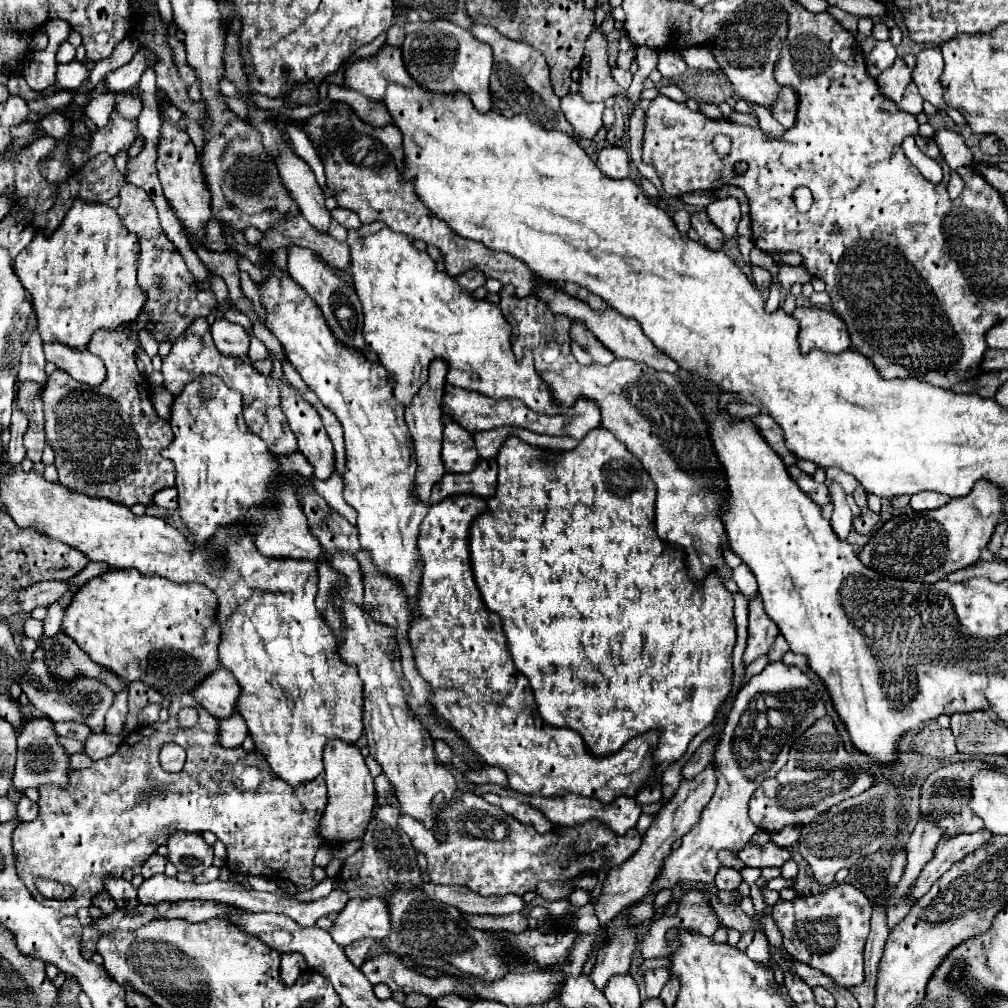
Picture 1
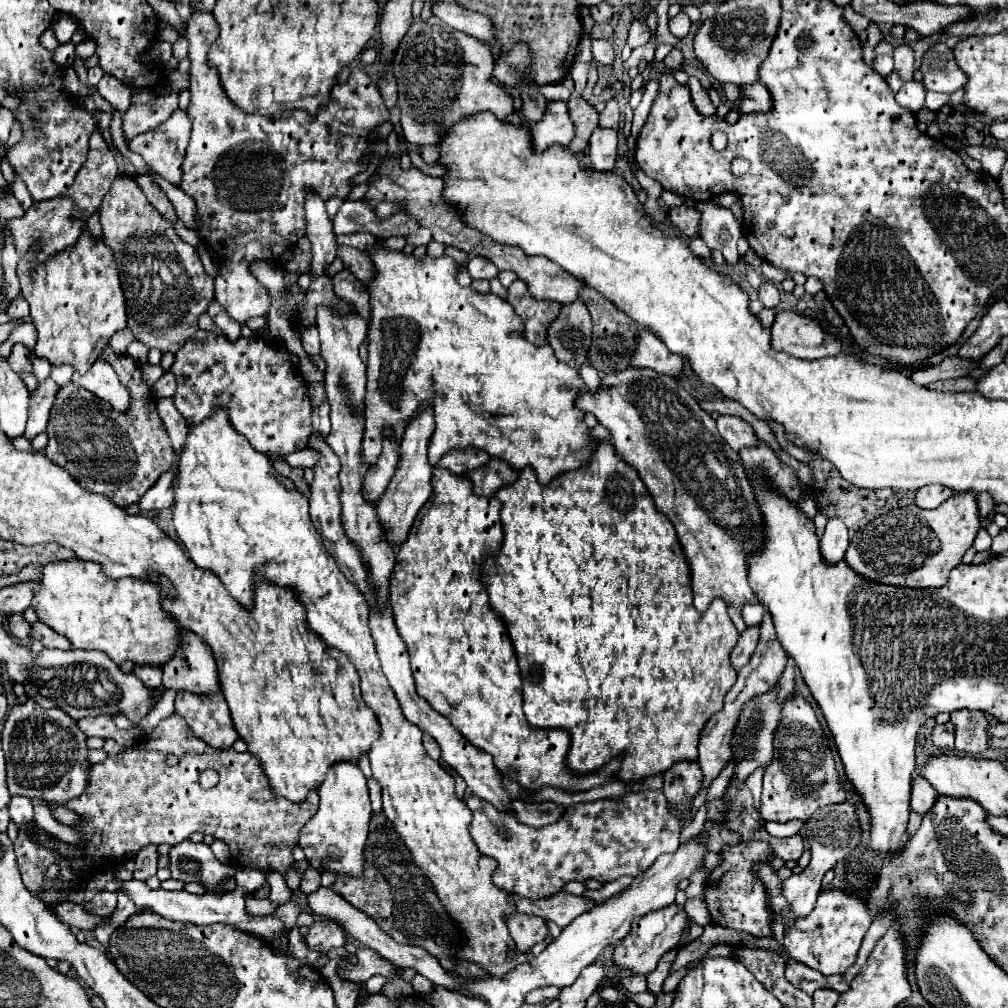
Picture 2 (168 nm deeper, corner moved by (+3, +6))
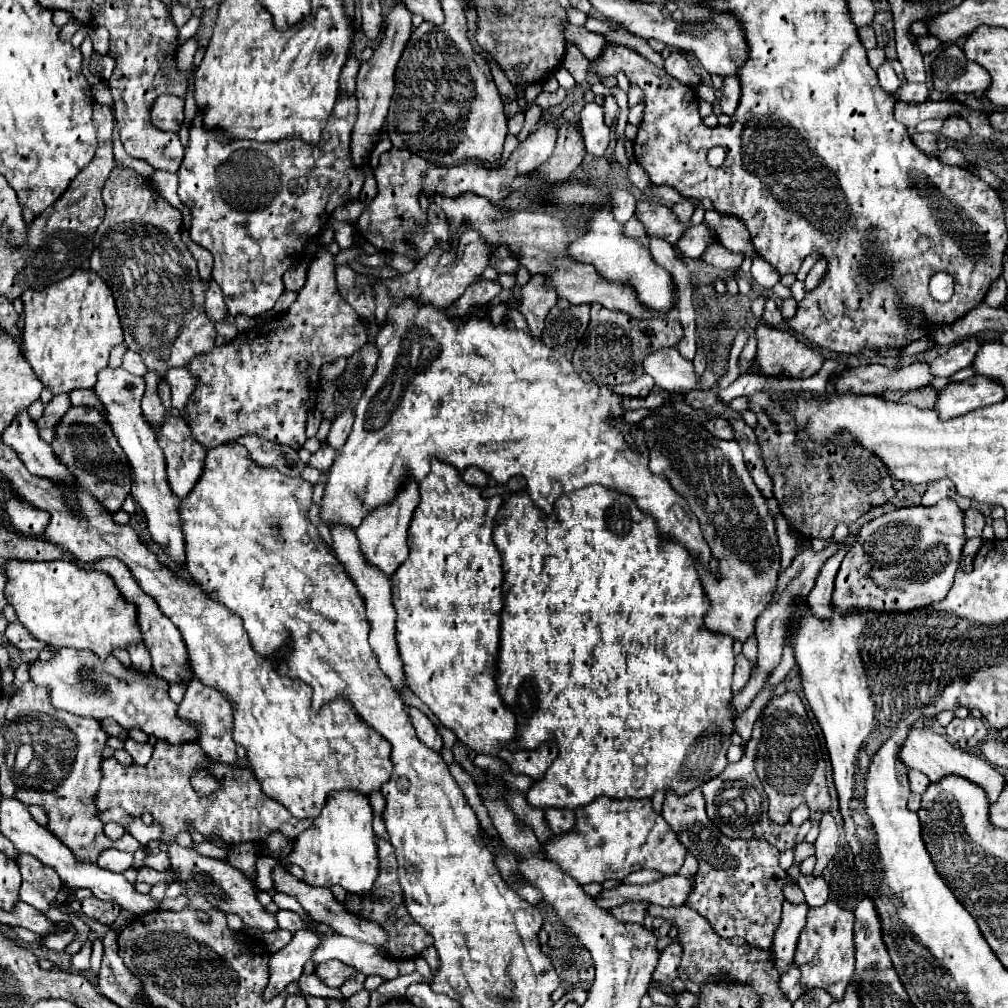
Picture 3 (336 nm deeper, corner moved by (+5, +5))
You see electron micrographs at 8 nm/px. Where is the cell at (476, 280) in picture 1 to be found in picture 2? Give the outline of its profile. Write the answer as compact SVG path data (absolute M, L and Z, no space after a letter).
M474 256L470 258L468 262L468 272L474 280L480 280L480 278L486 278L486 280L492 280L498 276L498 270L496 266L488 260L488 258L480 258L480 256Z

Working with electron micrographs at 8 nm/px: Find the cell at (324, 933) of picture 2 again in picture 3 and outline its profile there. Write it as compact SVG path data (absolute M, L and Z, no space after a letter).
M300 929L294 933L292 941L270 955L270 981L264 989L264 999L270 1001L286 989L288 983L296 981L302 975L302 967L312 959L314 949L320 945L320 937L310 929Z

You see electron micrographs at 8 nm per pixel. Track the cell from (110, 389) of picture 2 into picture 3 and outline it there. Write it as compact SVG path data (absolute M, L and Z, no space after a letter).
M104 367L98 373L94 393L98 395L98 399L102 399L102 407L106 407L106 419L108 419L120 447L124 449L124 453L132 465L132 471L134 471L132 497L144 509L152 539L158 545L162 545L172 559L176 559L178 563L184 563L184 537L182 537L180 517L178 517L180 499L170 491L162 449L156 443L154 429L144 419L142 409L140 409L140 399L144 395L144 379L128 373L122 367L118 367L118 369Z

